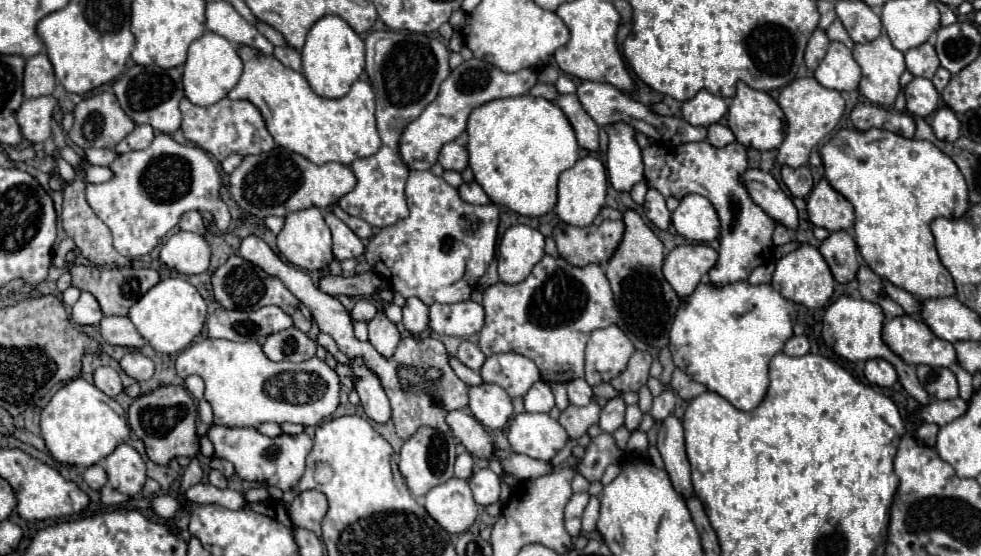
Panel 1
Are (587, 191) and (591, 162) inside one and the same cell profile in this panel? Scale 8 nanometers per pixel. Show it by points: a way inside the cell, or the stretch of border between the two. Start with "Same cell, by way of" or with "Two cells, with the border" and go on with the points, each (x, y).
Same cell, by way of (595, 183)

